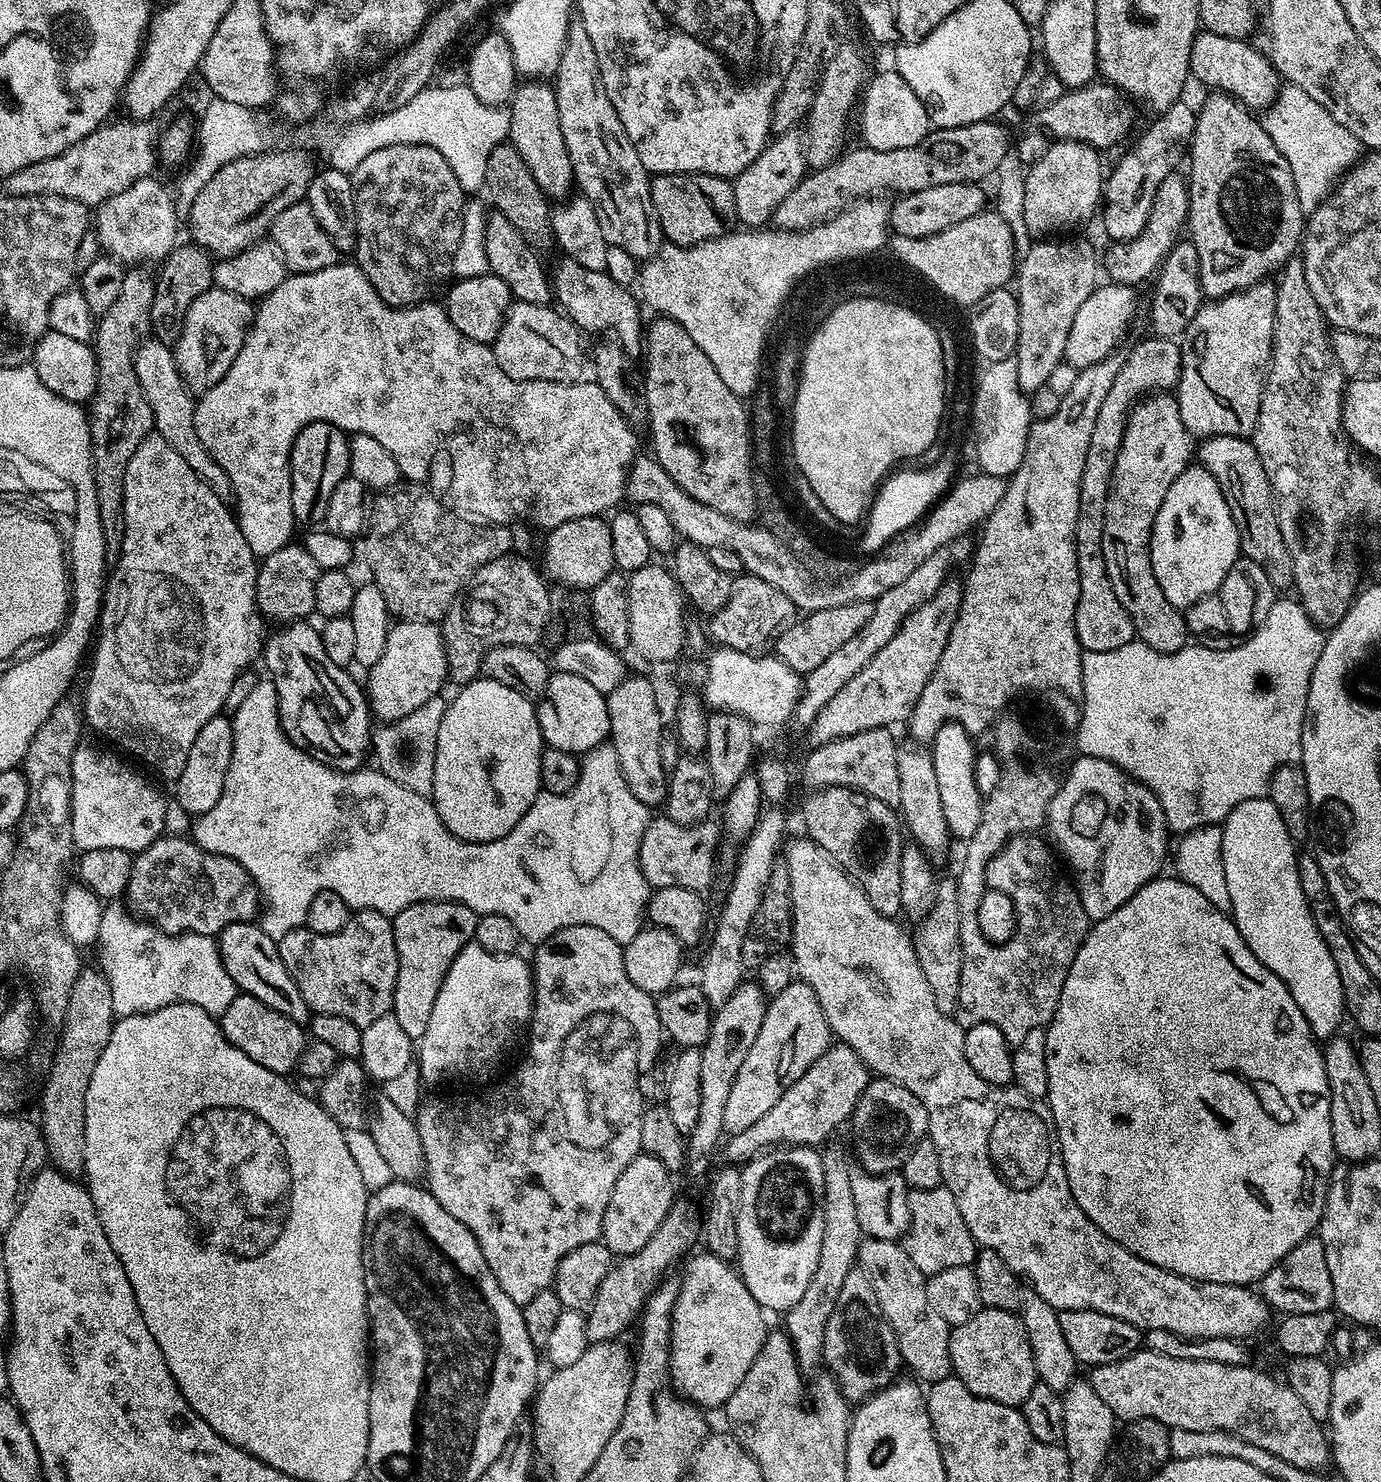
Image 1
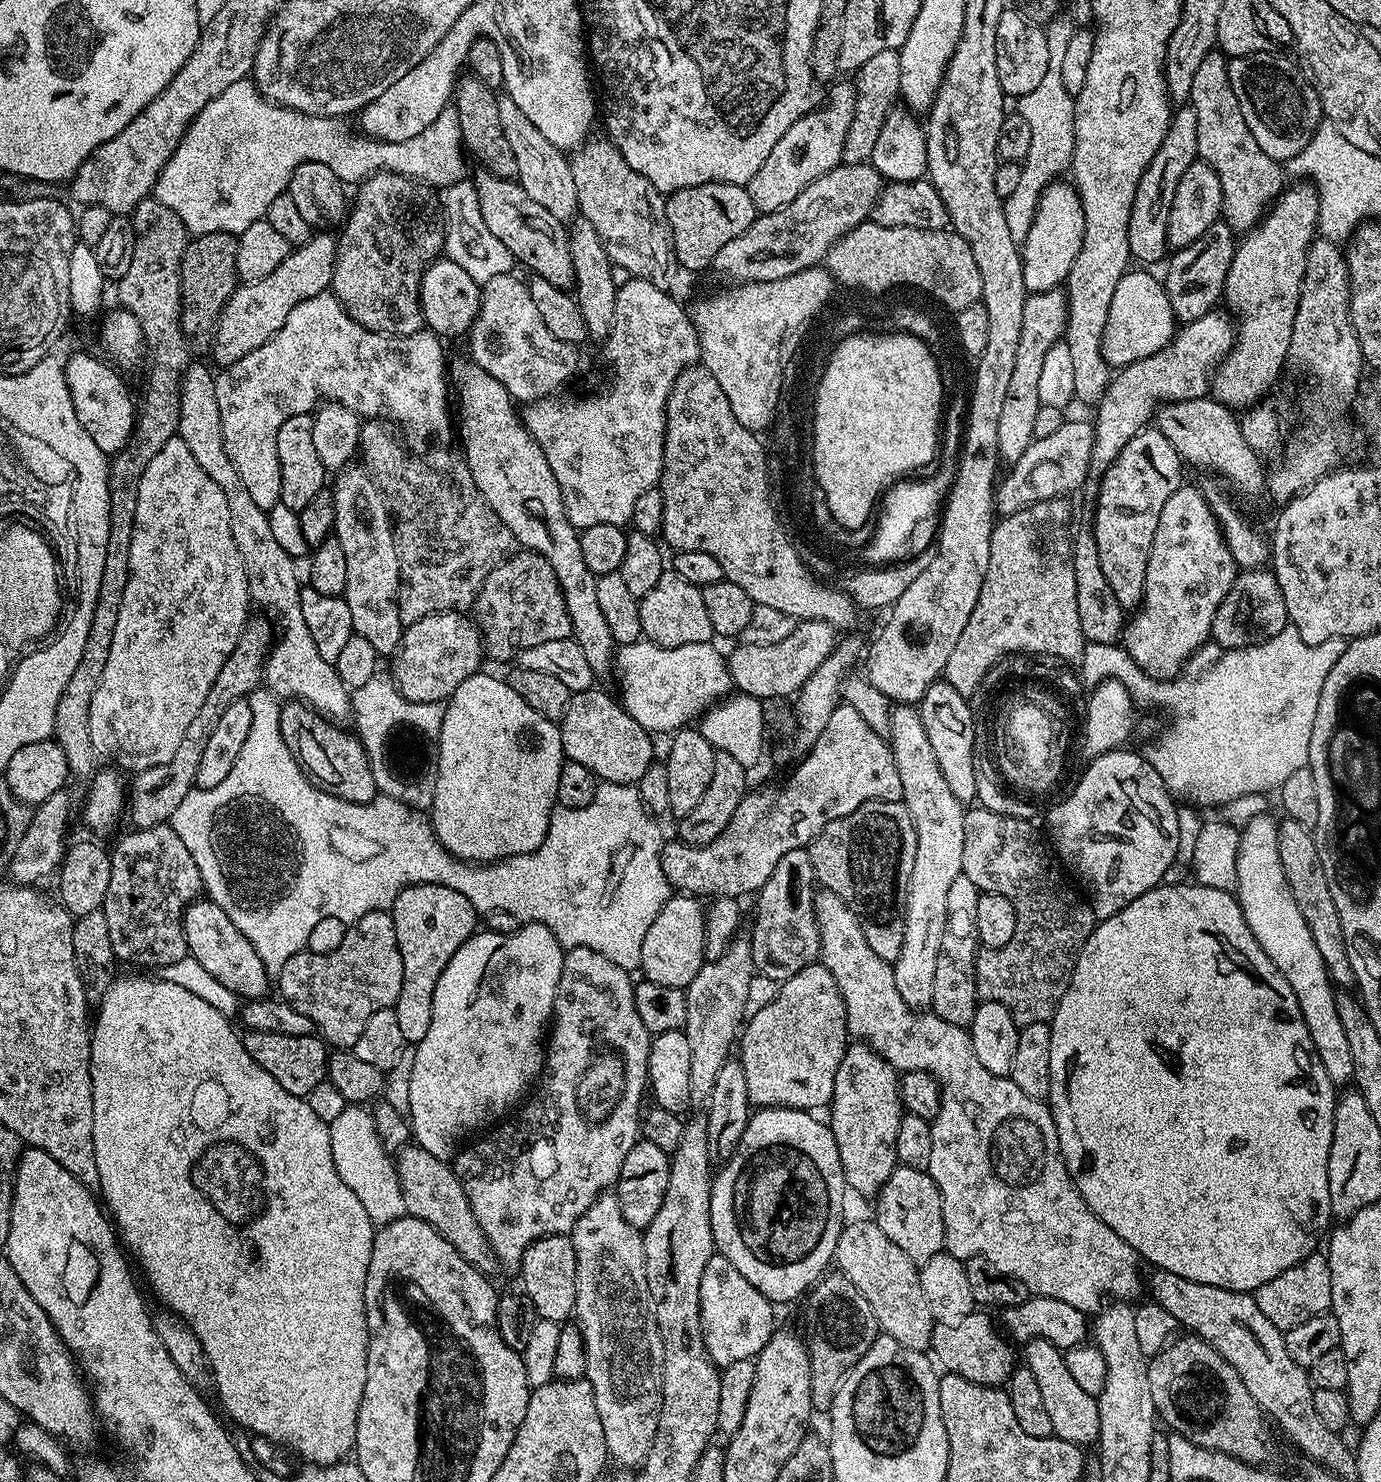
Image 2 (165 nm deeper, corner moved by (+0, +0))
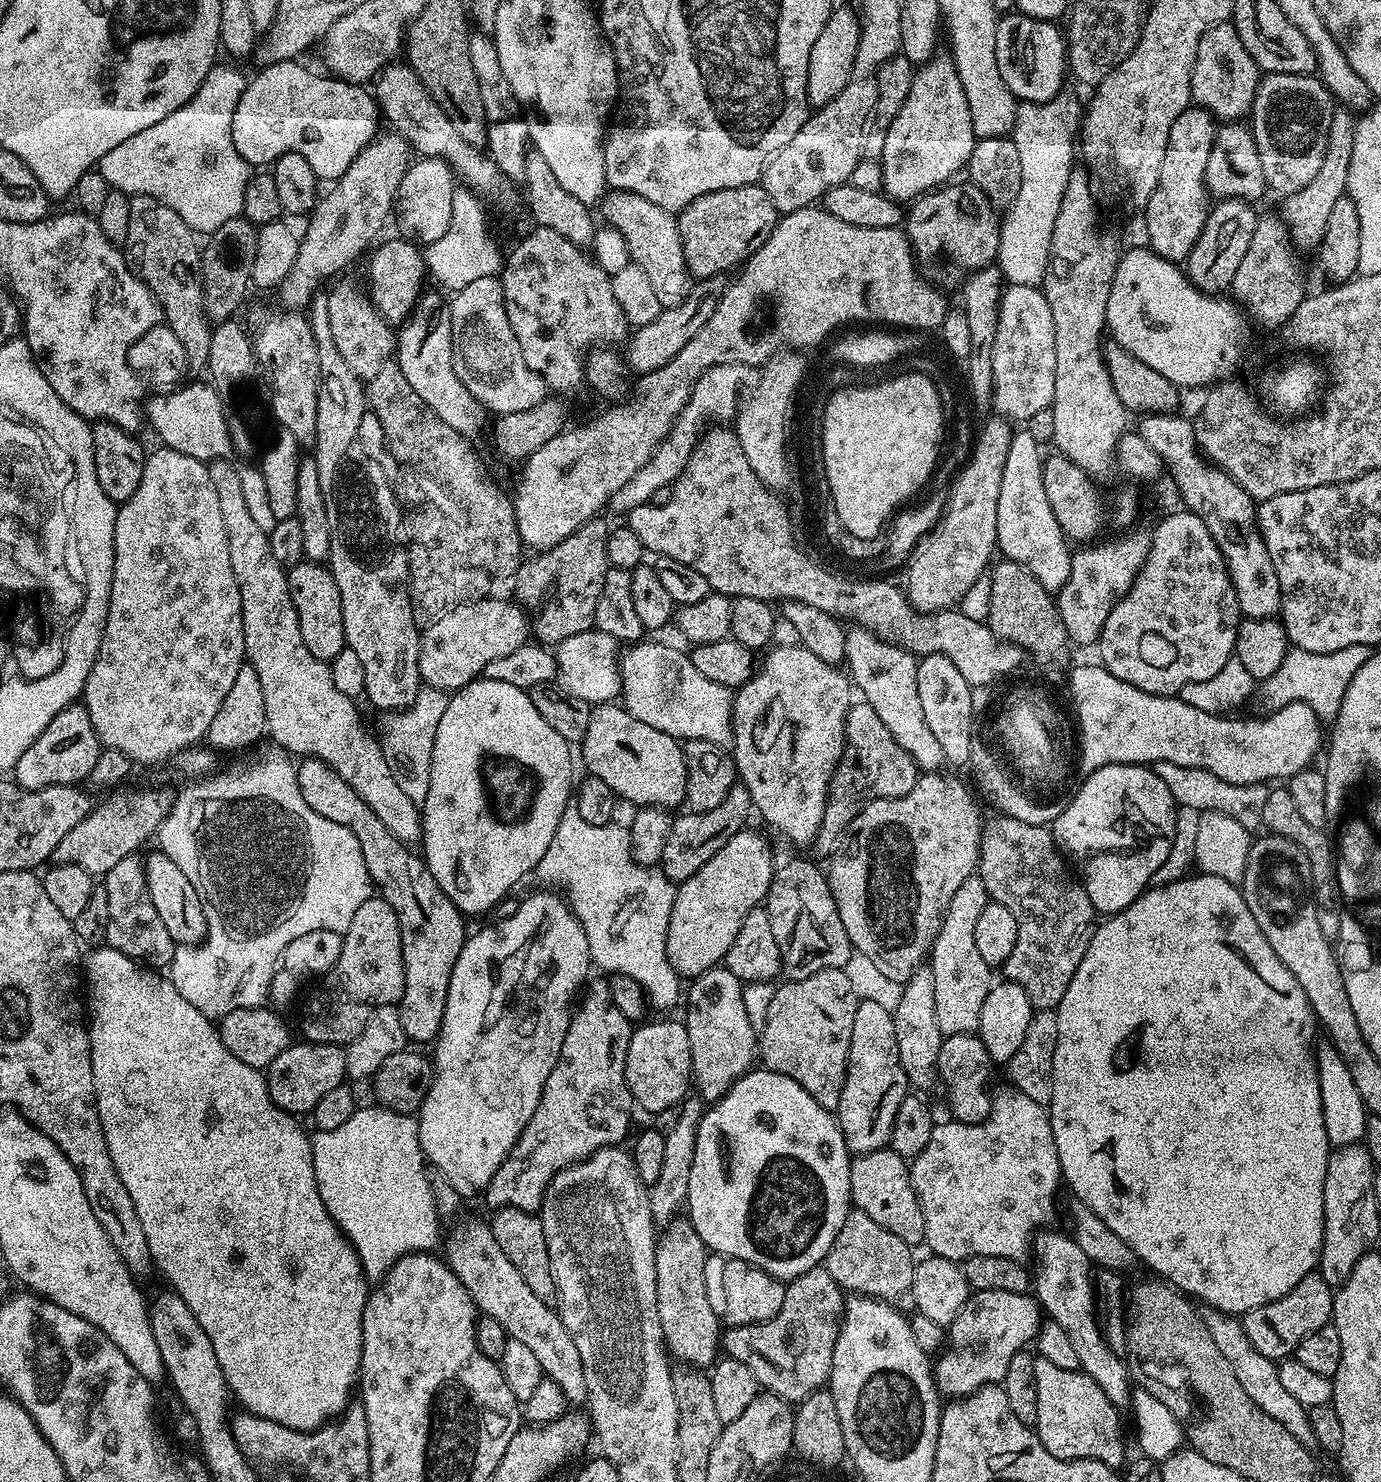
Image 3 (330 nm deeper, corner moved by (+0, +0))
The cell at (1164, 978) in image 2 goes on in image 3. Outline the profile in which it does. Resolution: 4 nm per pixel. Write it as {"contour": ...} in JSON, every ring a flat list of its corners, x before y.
{"contour":[[1189,874,1183,880,1175,880,1169,884,1158,884,1149,887,1126,910,1111,913,1105,924,1097,923,1093,934,1088,940,1086,954,1082,962,1078,962,1078,970,1074,970,1074,978,1070,978,1070,986,1066,986,1066,994,1062,994,1062,1002,1057,1004,1054,1011,1058,1022,1058,1046,1054,1046,1054,1070,1052,1081,1054,1082,1054,1094,1050,1105,1052,1117,1052,1133,1058,1146,1058,1162,1060,1163,1060,1175,1063,1183,1072,1187,1072,1192,1077,1201,1089,1207,1094,1214,1098,1215,1106,1226,1110,1226,1126,1246,1133,1251,1135,1259,1146,1267,1153,1268,1155,1275,1160,1280,1172,1285,1184,1296,1195,1298,1197,1301,1205,1300,1203,1303,1210,1308,1216,1308,1220,1312,1226,1312,1229,1316,1243,1317,1245,1312,1254,1310,1258,1306,1266,1306,1266,1302,1274,1302,1282,1298,1282,1294,1290,1294,1306,1274,1310,1274,1320,1263,1320,1251,1322,1250,1322,1238,1324,1237,1324,1183,1326,1182,1326,1170,1328,1169,1328,1158,1330,1145,1326,1138,1326,1126,1322,1122,1322,1094,1318,1086,1318,1070,1316,1069,1316,1053,1314,1041,1317,1039,1318,1021,1312,1013,1310,1002,1298,986,1298,978,1282,966,1282,958,1274,954,1270,942,1266,942,1266,934,1254,922,1254,914,1250,914,1250,906,1246,906,1244,893,1239,887,1222,878,1205,876,1203,874]]}

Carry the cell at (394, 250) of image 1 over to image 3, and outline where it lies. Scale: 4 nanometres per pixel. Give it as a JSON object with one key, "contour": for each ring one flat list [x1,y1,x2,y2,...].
{"contour":[[340,284,327,293,330,310,330,334,338,354,346,358,346,366,358,374,362,381,370,381,382,366,386,366,396,355,396,337,393,325,381,316,372,304,372,297,363,287,356,284]]}

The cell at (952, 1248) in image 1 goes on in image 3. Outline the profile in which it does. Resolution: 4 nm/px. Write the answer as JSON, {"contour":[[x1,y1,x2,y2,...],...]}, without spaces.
{"contour":[[891,1147,861,1152,850,1166,850,1194,852,1204,874,1218,878,1226,890,1230,890,1234,898,1234,898,1238,902,1238,902,1242,909,1246,916,1246,916,1243,920,1244,925,1239,924,1222,919,1200,911,1184,909,1167,909,1161,893,1152]]}

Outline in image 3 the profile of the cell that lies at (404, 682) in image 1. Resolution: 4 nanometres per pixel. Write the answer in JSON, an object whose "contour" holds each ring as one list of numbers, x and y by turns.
{"contour":[[475,600,458,606,420,633,418,670,420,679,427,687,437,688,449,694,464,688,471,680,483,677,486,666,518,650,529,643,530,617,519,603,508,600]]}

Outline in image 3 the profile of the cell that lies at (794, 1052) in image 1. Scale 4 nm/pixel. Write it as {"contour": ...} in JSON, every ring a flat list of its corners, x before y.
{"contour":[[827,968,818,970,818,974,810,974,801,980,788,980,784,985,779,985,770,1002,764,1026,758,1032,758,1056,761,1061,764,1059,763,1067,769,1072,794,1078,802,1090,811,1094,814,1102,829,1110,840,1107,850,1054,850,1034,854,1030,854,1014,858,1003,858,995,852,989,852,980,848,974,842,968]]}

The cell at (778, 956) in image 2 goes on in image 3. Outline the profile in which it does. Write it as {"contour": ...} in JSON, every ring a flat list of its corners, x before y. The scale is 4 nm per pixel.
{"contour":[[788,860,777,867,772,874,767,897,762,905,768,912,770,931,774,934,774,942,778,942,782,972,788,980,801,980,810,974,818,974,818,970,827,968,847,969,848,959,854,956,850,938,846,934,846,926,842,926,842,918,838,914,836,899,823,867,811,864,808,860]]}

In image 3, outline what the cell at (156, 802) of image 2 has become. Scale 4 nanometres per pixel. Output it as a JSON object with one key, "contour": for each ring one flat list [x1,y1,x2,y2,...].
{"contour":[[144,788,141,792,120,791,124,790,113,791,109,800,97,803,92,813,82,818,82,822,78,822,78,826,74,826,74,830,70,830,70,834,66,834,58,846,54,846,53,865,82,866,82,870,94,878,100,878,110,870,110,866,122,862,122,858,137,855,141,851,139,848,151,836,153,839,159,833,174,803,173,793,168,793,164,788]]}

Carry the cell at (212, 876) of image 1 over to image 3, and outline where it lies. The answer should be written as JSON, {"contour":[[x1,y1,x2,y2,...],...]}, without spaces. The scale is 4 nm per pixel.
{"contour":[[139,855,122,858,102,877,102,886,106,890,106,903,109,904,108,925,104,940,107,947,126,954,153,970,164,970,171,965,178,947,170,938,158,910,154,910,148,887,144,881,144,862]]}

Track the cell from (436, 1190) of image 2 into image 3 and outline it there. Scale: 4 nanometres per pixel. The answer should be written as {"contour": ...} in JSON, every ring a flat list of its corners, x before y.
{"contour":[[468,1220,465,1224,459,1224,455,1225,457,1228,449,1236,447,1233,442,1244,445,1252,443,1255,453,1274,462,1282,462,1286,466,1286,477,1311,481,1315,497,1319,509,1339,529,1347,542,1366,545,1377,561,1386,571,1405,583,1405,588,1396,585,1371,582,1370,578,1346,575,1346,574,1340,565,1330,559,1313,551,1305,542,1302,542,1298,538,1298,530,1286,526,1286,526,1281,522,1274,518,1274,514,1262,502,1254,502,1246,498,1246,494,1238,491,1223]]}

